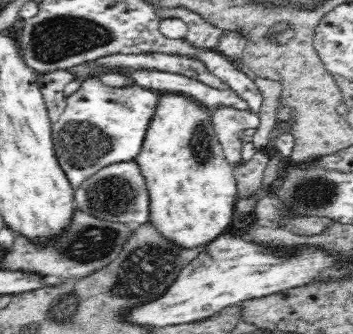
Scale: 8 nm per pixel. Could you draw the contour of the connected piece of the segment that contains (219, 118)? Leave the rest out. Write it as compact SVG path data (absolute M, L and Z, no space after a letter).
M214 107L210 112L216 138L220 141L225 159L230 165L240 165L243 163L241 152L244 145L241 136L259 127L258 113L232 107Z

